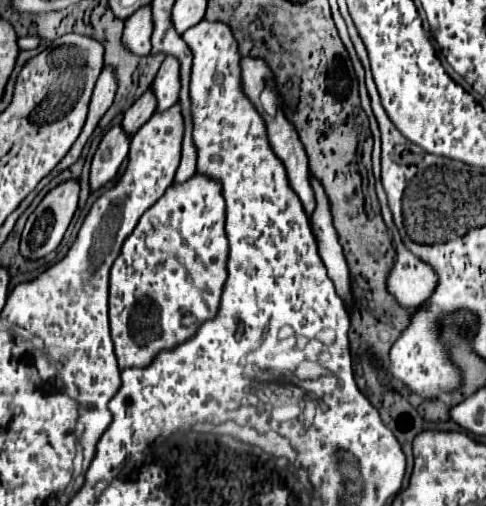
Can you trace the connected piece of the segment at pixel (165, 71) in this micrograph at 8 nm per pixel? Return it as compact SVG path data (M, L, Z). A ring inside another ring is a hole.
M167 56L165 62L161 64L151 90L157 98L155 112L169 110L175 104L175 100L179 98L179 62L173 56Z

